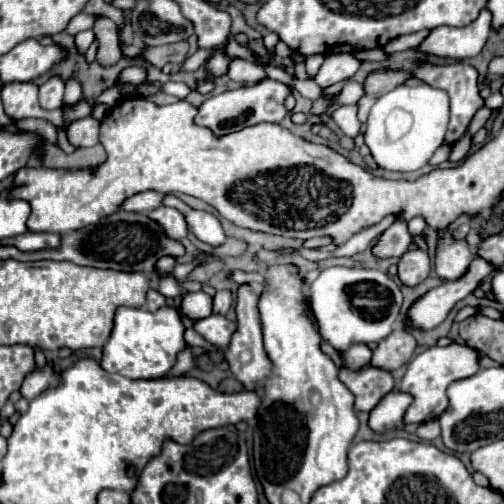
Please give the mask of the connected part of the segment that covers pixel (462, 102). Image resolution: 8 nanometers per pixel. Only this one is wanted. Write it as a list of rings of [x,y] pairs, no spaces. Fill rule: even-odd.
[[[422,65],[412,75],[426,81],[428,85],[448,93],[448,97],[450,97],[450,125],[448,125],[446,141],[456,143],[466,133],[466,127],[472,121],[474,113],[484,105],[484,99],[478,93],[478,71],[472,65],[440,65],[440,67],[438,65]]]

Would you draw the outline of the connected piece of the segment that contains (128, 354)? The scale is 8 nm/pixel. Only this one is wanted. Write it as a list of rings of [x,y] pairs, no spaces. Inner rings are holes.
[[[120,307],[114,319],[114,331],[104,345],[102,367],[112,373],[120,373],[128,379],[156,379],[166,375],[174,365],[176,353],[186,347],[184,325],[178,317],[178,311],[172,307],[162,307],[156,313],[146,309]]]

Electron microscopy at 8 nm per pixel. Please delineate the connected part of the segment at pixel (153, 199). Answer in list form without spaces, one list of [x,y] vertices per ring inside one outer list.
[[[144,191],[144,193],[136,193],[130,199],[126,199],[120,209],[122,211],[134,211],[134,213],[146,213],[152,211],[156,207],[160,207],[164,201],[164,193],[158,191]]]

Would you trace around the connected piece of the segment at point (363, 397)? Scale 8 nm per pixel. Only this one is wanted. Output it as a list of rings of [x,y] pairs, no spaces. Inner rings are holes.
[[[322,341],[320,349],[336,363],[338,367],[338,379],[352,391],[352,395],[356,397],[354,409],[356,411],[370,411],[388,391],[394,389],[394,379],[390,371],[366,365],[358,371],[348,369],[342,363],[342,355],[340,351],[336,351],[330,343]]]

